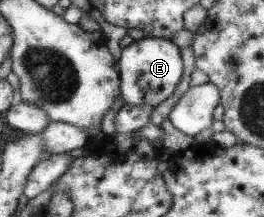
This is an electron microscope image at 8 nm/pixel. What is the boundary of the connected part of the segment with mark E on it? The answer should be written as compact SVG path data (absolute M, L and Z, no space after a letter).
M159 38L138 39L121 50L118 60L119 93L124 104L144 104L155 107L174 91L182 77L182 60L179 48L170 40Z

